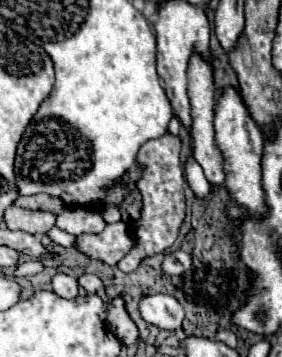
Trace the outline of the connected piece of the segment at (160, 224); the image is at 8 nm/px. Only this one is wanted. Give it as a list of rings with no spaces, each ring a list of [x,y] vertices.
[[[165,134],[155,140],[147,140],[139,152],[137,160],[141,164],[141,194],[143,194],[143,212],[141,220],[133,224],[133,234],[135,234],[135,246],[129,250],[129,254],[117,264],[121,272],[133,272],[145,256],[153,256],[169,248],[177,234],[179,226],[185,220],[185,180],[183,180],[183,170],[181,170],[181,140],[179,136]]]

